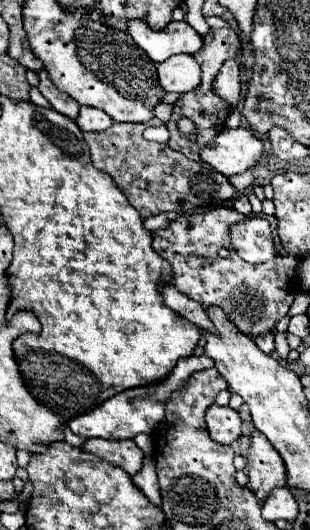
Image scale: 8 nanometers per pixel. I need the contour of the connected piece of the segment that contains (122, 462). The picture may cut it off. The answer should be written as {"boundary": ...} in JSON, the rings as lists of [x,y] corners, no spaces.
{"boundary":[[[87,439],[85,445],[81,447],[87,453],[97,455],[99,459],[107,459],[111,463],[117,463],[119,467],[123,467],[129,475],[135,475],[141,465],[143,465],[143,451],[131,441],[131,439],[123,439],[123,441],[107,441],[107,439]]]}

